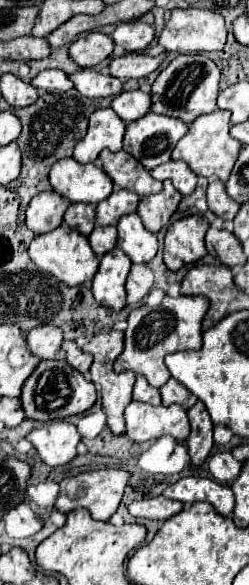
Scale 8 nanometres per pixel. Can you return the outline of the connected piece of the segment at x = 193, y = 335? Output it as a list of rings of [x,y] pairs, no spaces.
[[[165,297],[161,305],[149,313],[149,307],[139,307],[129,315],[129,327],[125,331],[125,351],[115,361],[115,371],[133,371],[137,375],[145,375],[145,379],[153,387],[161,387],[169,381],[169,369],[163,365],[165,355],[175,351],[199,349],[201,343],[201,321],[209,309],[209,299],[205,297]]]

